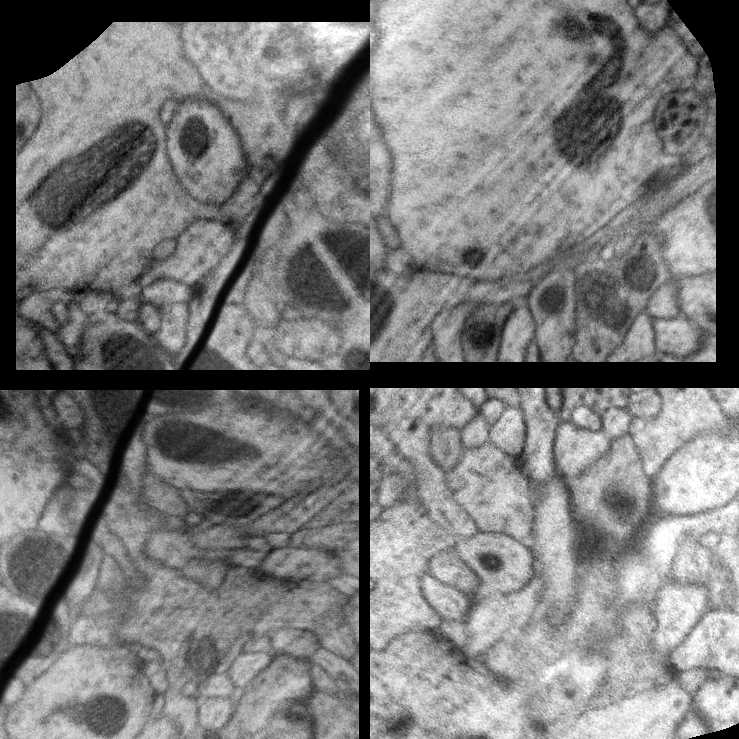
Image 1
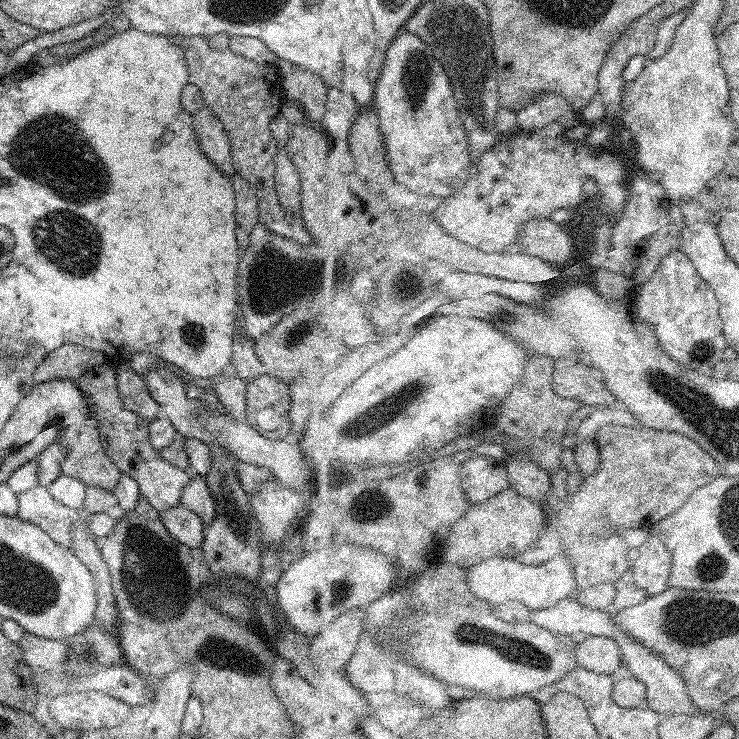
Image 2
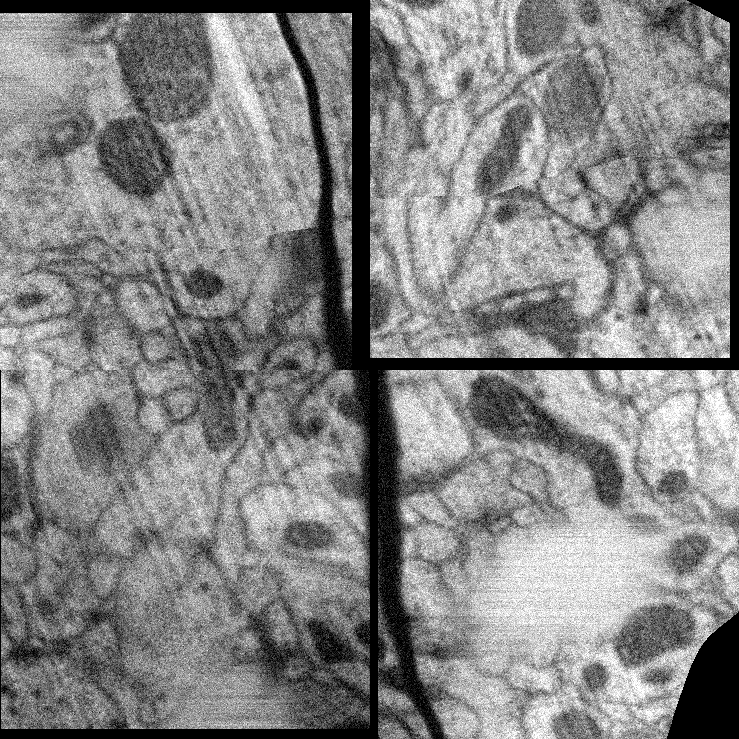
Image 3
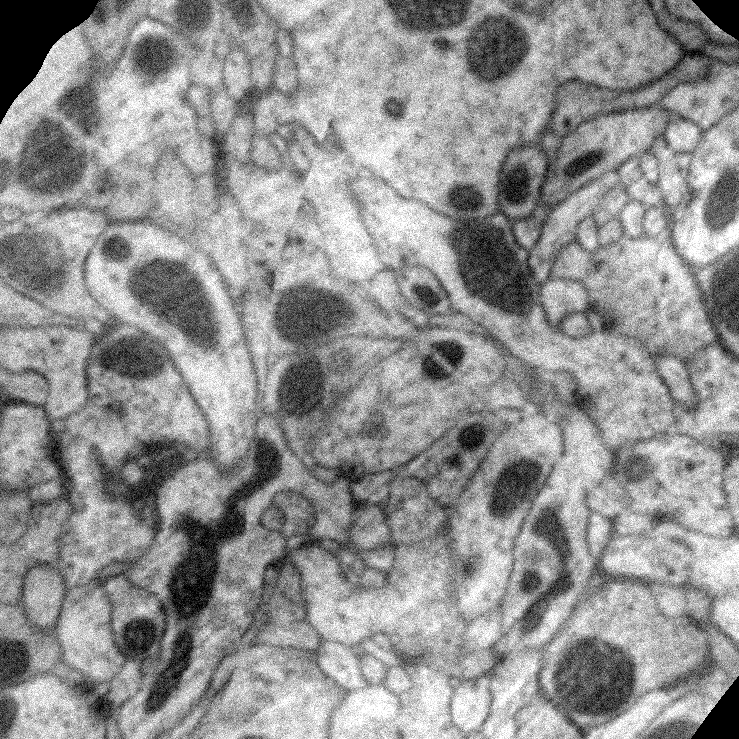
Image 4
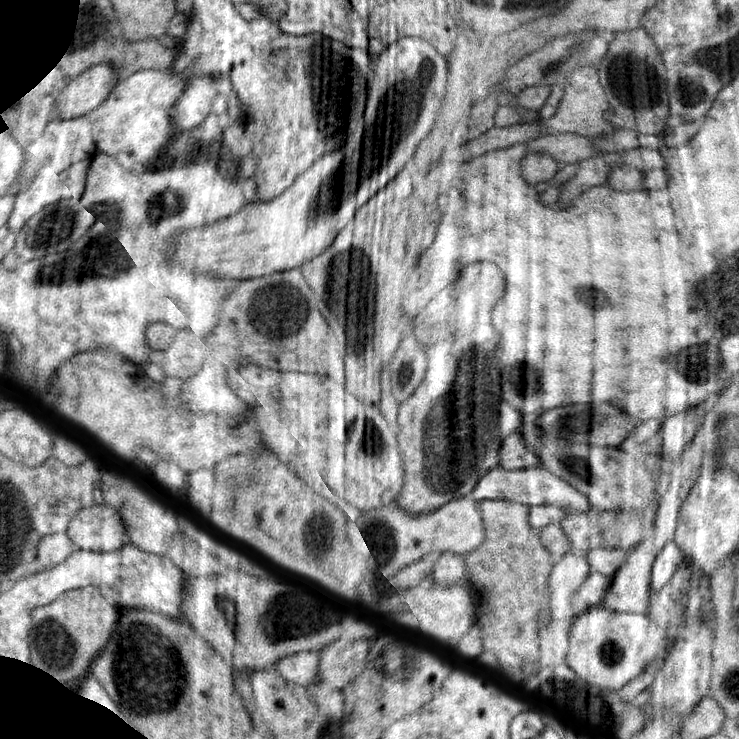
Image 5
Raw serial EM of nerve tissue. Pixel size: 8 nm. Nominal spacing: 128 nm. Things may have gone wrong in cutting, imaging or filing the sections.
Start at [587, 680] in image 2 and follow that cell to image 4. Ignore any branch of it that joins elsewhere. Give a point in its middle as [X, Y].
[515, 682]

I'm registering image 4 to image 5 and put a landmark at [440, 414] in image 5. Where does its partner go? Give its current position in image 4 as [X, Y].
[467, 275]

